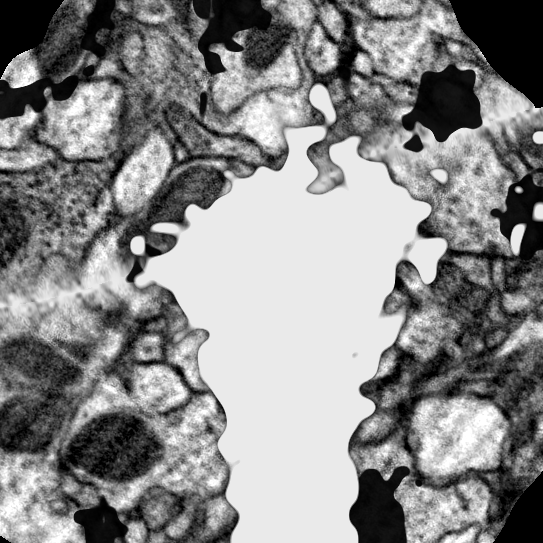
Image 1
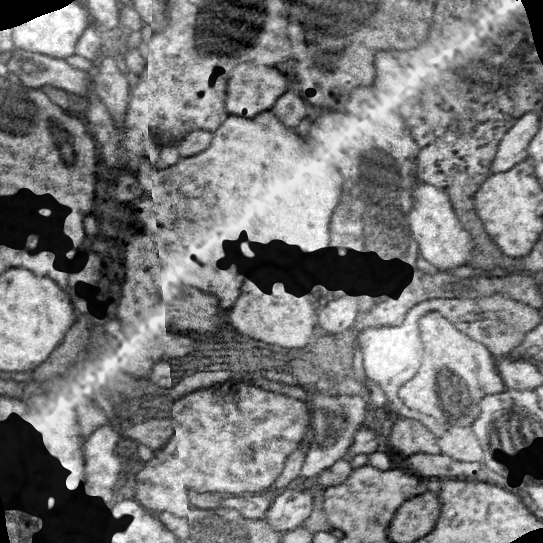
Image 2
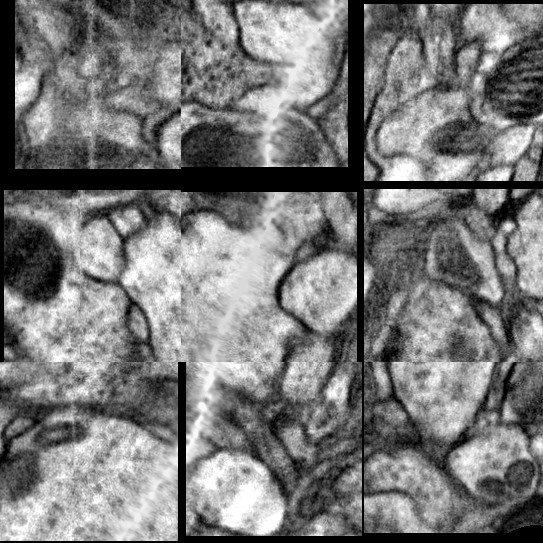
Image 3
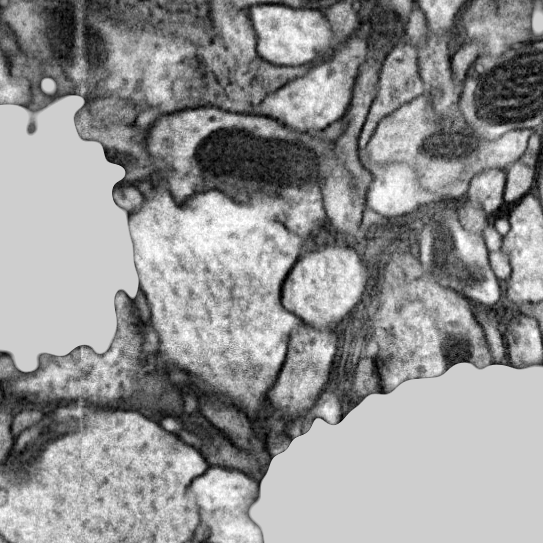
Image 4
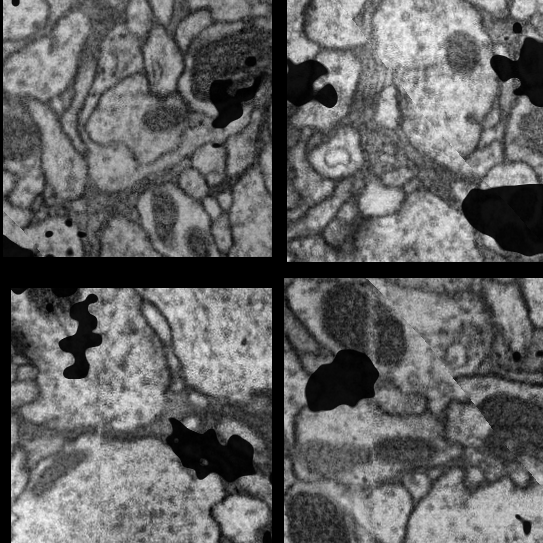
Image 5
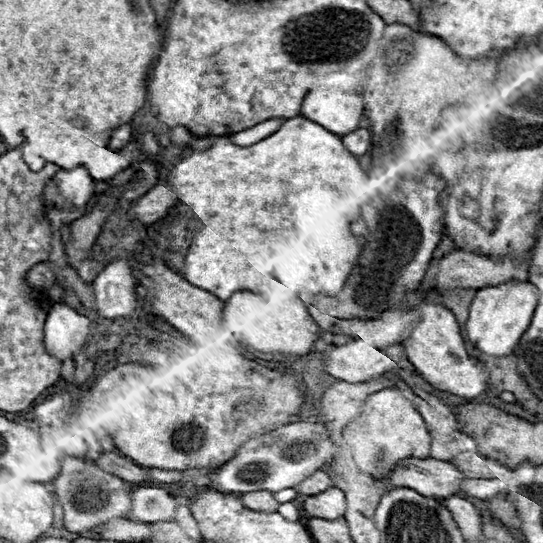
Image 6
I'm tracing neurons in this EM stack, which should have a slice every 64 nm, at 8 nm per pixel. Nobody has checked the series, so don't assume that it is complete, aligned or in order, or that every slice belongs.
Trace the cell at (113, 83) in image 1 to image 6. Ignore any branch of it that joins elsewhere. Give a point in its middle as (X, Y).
(498, 315)

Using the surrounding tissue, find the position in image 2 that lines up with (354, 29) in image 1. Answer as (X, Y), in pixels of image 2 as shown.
(408, 477)

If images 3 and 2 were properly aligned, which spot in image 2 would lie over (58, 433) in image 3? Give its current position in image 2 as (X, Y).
(60, 136)

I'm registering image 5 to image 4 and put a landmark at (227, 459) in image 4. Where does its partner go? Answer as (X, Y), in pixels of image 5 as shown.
(246, 484)

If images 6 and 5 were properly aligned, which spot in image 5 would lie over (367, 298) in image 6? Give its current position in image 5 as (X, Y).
(13, 142)

